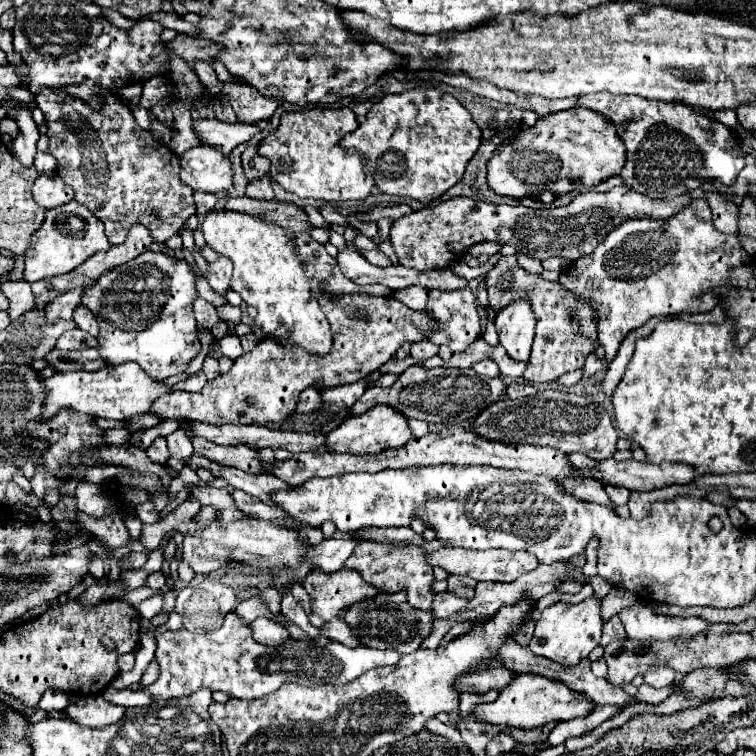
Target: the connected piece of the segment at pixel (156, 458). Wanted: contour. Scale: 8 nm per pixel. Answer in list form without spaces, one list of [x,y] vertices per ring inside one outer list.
[[[159,436],[157,440],[153,440],[153,444],[147,448],[147,456],[149,456],[153,462],[157,462],[157,464],[167,462],[169,452],[167,452],[167,442],[165,442],[163,436]]]

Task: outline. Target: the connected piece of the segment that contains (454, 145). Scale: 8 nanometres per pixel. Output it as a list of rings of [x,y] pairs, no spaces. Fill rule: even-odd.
[[[413,88],[401,94],[389,94],[375,102],[371,110],[367,112],[367,118],[355,132],[349,132],[343,136],[341,146],[343,148],[355,148],[363,154],[363,162],[367,170],[375,178],[375,186],[383,194],[393,196],[407,196],[415,198],[423,204],[429,204],[431,200],[437,200],[443,196],[451,186],[455,186],[465,172],[467,162],[473,158],[481,144],[481,130],[473,122],[467,108],[451,94],[445,94],[437,88]]]

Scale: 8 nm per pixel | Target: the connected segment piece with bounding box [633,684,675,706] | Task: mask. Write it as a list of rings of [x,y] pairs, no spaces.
[[[641,684],[639,686],[639,690],[637,690],[637,694],[633,696],[633,702],[635,704],[641,704],[641,702],[647,702],[647,704],[659,704],[659,702],[663,702],[667,696],[671,696],[671,692],[673,692],[673,684],[669,686],[669,688],[663,688],[663,690],[657,690],[657,688],[651,688],[651,686],[647,686],[647,684]]]

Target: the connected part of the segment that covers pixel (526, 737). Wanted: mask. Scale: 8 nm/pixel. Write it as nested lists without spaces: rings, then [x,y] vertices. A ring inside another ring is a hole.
[[[549,722],[549,724],[541,726],[541,728],[531,728],[531,730],[513,728],[513,732],[509,732],[509,734],[513,734],[513,738],[515,738],[517,742],[533,744],[533,742],[543,742],[543,740],[547,740],[547,736],[549,736],[549,732],[553,730],[553,726],[555,726],[555,722]],[[519,732],[523,732],[523,736],[521,736]],[[517,736],[519,736],[519,738],[517,738]]]

